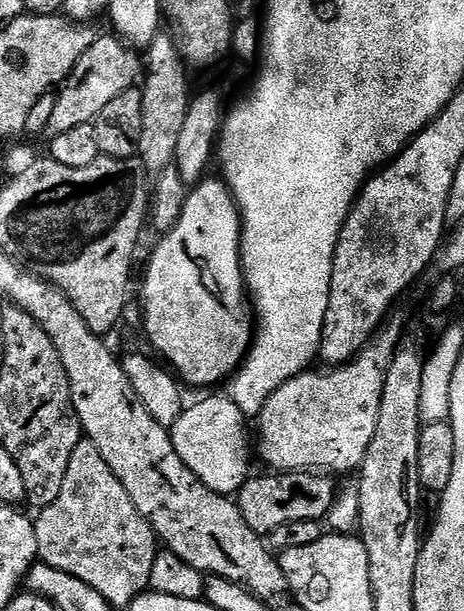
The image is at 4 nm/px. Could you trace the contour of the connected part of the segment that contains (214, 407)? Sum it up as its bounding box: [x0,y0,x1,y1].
[170,398,252,496]

